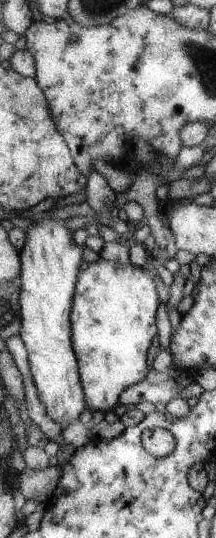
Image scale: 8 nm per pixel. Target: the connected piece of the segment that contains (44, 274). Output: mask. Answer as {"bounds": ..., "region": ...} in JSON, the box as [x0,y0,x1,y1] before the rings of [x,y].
{"bounds":[20,214,88,427],"region":[[[46,214],[36,217],[26,229],[27,242],[21,251],[20,337],[29,353],[40,399],[46,404],[48,413],[64,427],[88,410],[71,322],[78,276],[86,257],[84,246],[74,243],[73,232],[61,220],[51,219]]]}

